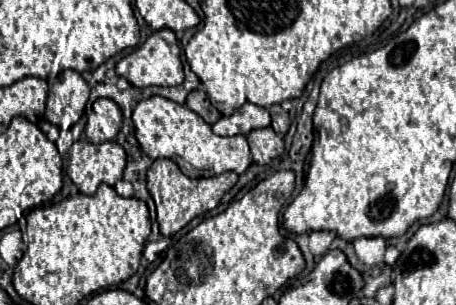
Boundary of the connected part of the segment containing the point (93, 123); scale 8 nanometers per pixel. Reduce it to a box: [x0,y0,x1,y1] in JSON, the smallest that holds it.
[85,98,121,144]

